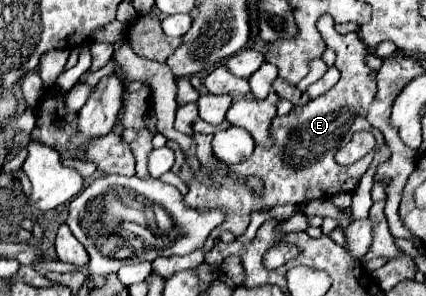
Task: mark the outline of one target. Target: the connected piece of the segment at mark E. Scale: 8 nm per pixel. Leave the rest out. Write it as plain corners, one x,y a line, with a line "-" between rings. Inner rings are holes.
322,16
318,20
318,30
320,30
326,46
336,52
336,64
338,64
338,70
342,74
340,80
336,82
334,88
330,88
326,94
310,100
306,106
294,106
290,116
276,116
272,126
270,126
272,146
270,148
256,146
254,154
250,158
246,158
238,164
226,164
228,174
222,176
216,170
200,166
200,172
208,174
216,182
216,188
200,184
198,178
192,176
190,192
184,196
184,202
186,202
186,206
200,208
200,210
222,206
224,212
226,212
226,222
222,226
218,226
208,236
202,250
196,250
188,256
156,258
152,262
152,270
158,272
162,278
170,278
170,274
176,274
180,270
188,270
188,268
194,268
194,266
202,264
206,252
210,252
214,242
220,238
220,232
228,230
234,236
242,236
246,232
248,224
250,224
252,212
274,208
278,204
300,206
300,204
310,202
312,198
330,198
338,192
352,192
358,186
358,182
360,182
362,174
368,170
376,150
384,144
382,132
372,128
366,120
368,106
370,106
370,102
374,100
374,94
376,94
374,72
366,66
368,48
366,48
366,44
360,42
356,32
348,32
348,34
336,32
334,20
330,16
-
366,68
368,68
368,80
366,80
366,76
362,78
362,74
366,74
364,72
-
356,130
372,132
378,146
370,154
360,159
360,162
350,164
350,166
338,166
334,162
334,154
342,148
342,144
346,144
352,138
352,134
-
248,176
258,176
264,182
262,194
254,194
246,186

